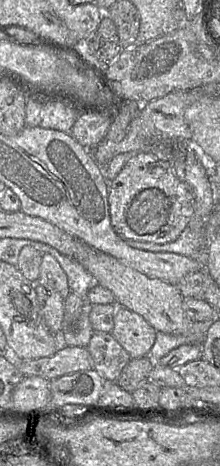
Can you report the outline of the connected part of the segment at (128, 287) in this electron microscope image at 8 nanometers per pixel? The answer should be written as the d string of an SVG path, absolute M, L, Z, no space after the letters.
M74 238L73 259L91 273L97 279L98 284L113 293L117 305L124 306L141 315L157 332L183 335L190 330L194 321L184 313L184 297L177 285L161 279L150 278L77 238Z

